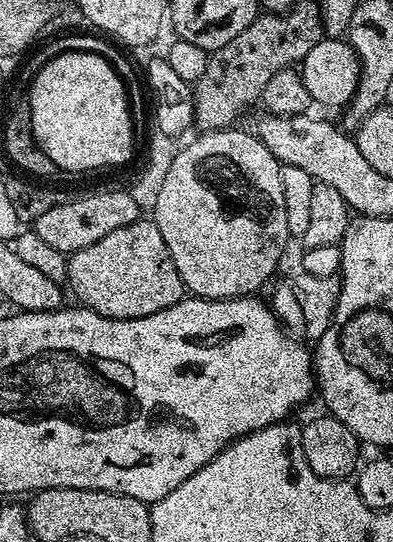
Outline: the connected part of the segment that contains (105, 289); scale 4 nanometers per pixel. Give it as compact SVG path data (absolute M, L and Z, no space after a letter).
M150 219L133 221L131 225L112 231L112 235L104 235L104 239L96 239L92 247L84 247L69 254L66 262L66 281L68 289L70 285L71 291L82 300L79 302L85 308L112 319L136 319L144 315L156 315L156 311L164 311L184 297L180 271L176 271L176 263L172 263L172 255L164 243L164 235L160 235L160 231Z

